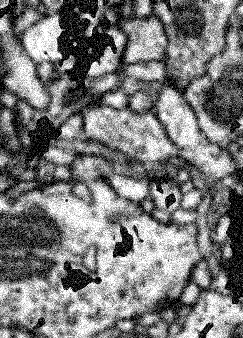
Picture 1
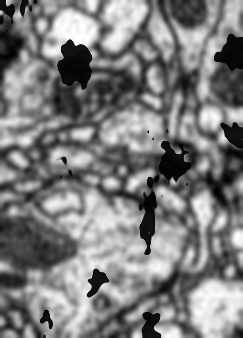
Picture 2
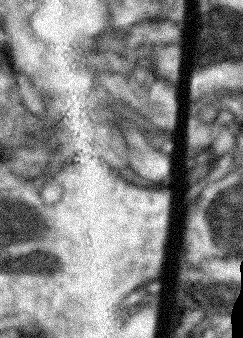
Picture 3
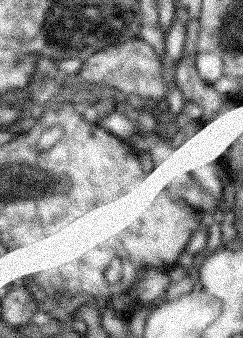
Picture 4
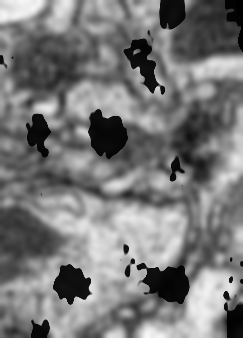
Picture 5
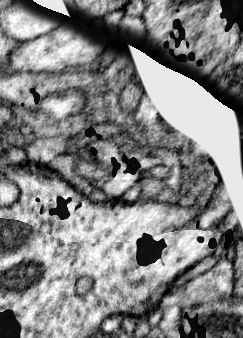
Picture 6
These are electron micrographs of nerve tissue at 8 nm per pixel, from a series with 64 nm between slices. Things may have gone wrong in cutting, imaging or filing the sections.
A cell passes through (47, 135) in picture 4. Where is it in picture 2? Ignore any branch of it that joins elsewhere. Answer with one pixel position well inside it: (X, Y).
(59, 201)

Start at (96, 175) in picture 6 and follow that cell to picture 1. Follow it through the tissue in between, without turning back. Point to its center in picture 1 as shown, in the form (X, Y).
(84, 168)

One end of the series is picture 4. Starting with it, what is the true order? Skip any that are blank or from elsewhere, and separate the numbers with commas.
4, 2, 5, 1, 3, 6

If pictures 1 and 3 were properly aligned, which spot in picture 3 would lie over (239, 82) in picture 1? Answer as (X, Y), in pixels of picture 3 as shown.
(206, 23)

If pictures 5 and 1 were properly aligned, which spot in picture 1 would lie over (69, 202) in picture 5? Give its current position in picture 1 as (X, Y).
(83, 192)

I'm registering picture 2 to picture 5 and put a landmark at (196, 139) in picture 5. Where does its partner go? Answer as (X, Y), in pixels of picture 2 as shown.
(231, 178)

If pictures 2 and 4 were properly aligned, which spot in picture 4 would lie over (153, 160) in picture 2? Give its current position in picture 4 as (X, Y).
(151, 105)

